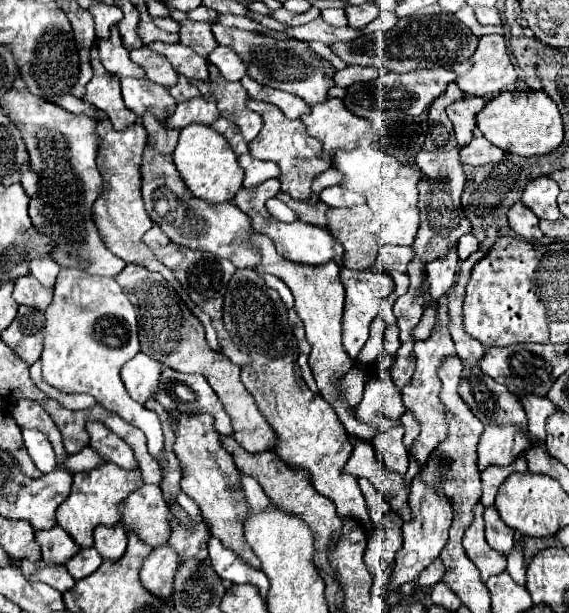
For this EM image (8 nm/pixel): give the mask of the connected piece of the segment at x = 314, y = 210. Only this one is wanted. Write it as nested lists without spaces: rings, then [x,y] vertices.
[[[278,193],[276,195],[280,201],[284,201],[296,215],[302,223],[308,223],[308,225],[318,225],[322,229],[328,229],[328,219],[326,219],[326,211],[328,207],[322,205],[322,201],[310,205],[310,203],[304,203],[304,201],[294,201],[292,197],[288,197],[286,193]]]

